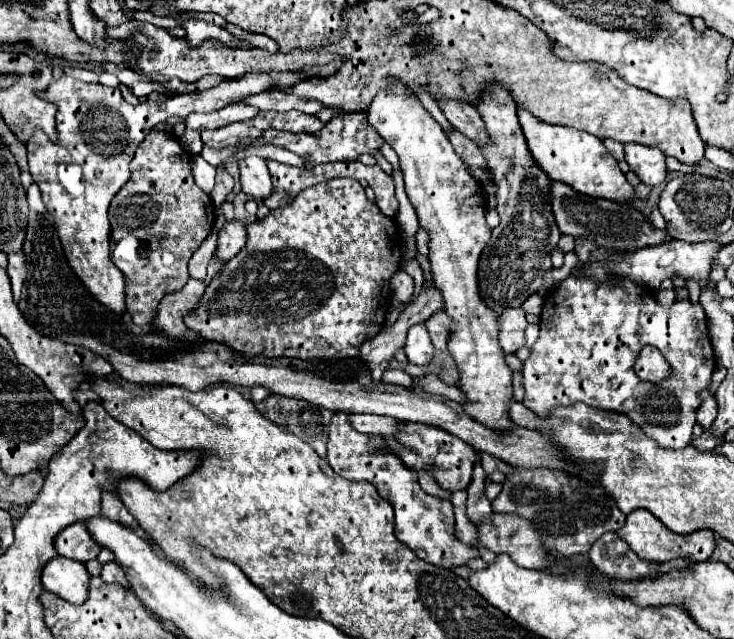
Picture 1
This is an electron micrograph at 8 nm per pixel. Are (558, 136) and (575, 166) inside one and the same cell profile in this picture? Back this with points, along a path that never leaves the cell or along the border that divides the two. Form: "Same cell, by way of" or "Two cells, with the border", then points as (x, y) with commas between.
Same cell, by way of (568, 151)

